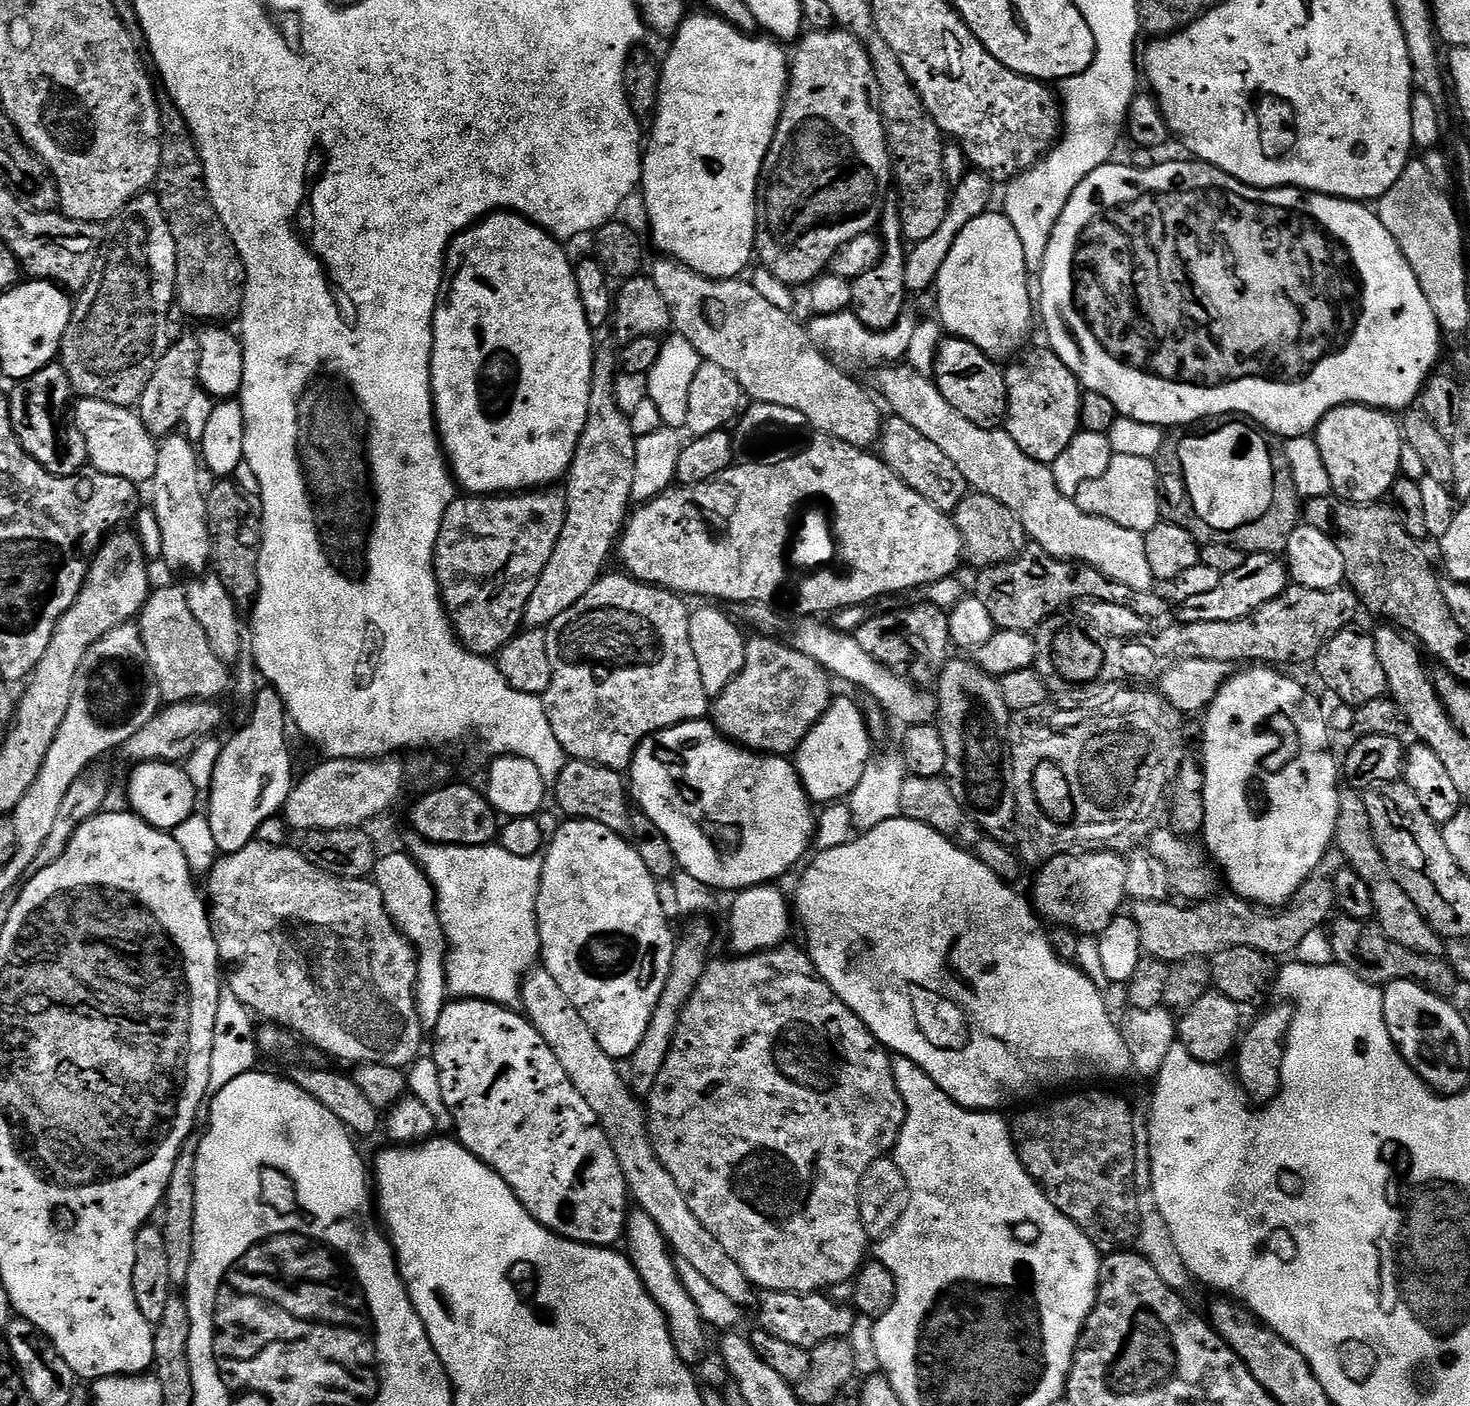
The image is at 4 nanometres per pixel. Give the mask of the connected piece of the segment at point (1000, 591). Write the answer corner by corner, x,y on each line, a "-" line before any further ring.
1035,546
1025,547
1012,560
979,569
977,576
980,577
976,580
974,595
983,602
986,610
990,610
990,618
994,618
997,629
1035,630
1043,620
1067,609
1064,608
1067,604
1075,605
1082,600
1114,602
1134,610
1134,614
1148,617
1152,622
1156,622
1168,608
1167,602
1159,596
1159,591
1135,592
1130,590
1130,586
1122,586
1091,564
1058,560
1046,550

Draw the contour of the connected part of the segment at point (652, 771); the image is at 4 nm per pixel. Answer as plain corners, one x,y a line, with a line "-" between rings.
707,719
687,720
684,724
675,724
673,728
664,728
661,732
646,737
638,746
636,757
632,759
630,775
632,775
632,780
630,776
630,792
635,803
636,800
640,803
637,804
639,811
645,812
650,818
650,822
654,822
654,826
658,826
658,830
662,830
662,834
666,834
666,842
670,842
670,846
674,850
677,865
683,871
694,874
694,878
698,878
698,882
702,882
710,889
725,888
728,894
732,894
737,890
753,888
756,884
779,881
779,876
786,875
804,855
806,855
805,857
809,855
808,844
810,848
814,840
814,812
812,816
814,804
808,799
808,791
800,781
800,775
796,773
795,763
782,756
761,754
741,746
729,740
728,737
721,736
715,724

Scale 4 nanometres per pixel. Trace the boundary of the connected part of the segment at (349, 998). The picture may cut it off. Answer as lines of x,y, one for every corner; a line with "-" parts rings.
253,842
245,846
242,850
237,852
230,852
221,855
215,865
213,865
211,872
206,877
208,883
208,892
206,888
206,896
210,901
210,919
212,921
212,933
214,934
214,942
218,946
218,954
220,955
220,963
226,969
226,986
234,994
240,1002
244,1003
249,1012
255,1014
257,1017
263,1018
265,1021
273,1024
281,1024
289,1032
295,1034
301,1041
309,1040
312,1043
311,1047
322,1053
325,1057
337,1056
340,1060
349,1060
349,1065
355,1066
358,1064
381,1064
382,1066
390,1066
391,1068
398,1068
401,1070
407,1069
409,1066
416,1063
418,1057
421,1055
420,1047
424,1044
424,1037
426,1031
419,1018
419,1012
416,1009
416,973
417,973
417,954
412,946
411,941
403,935
397,928
395,921
392,920
391,914
387,912
386,906
383,904
382,894
376,888
371,879
365,878
363,880
343,880
340,876
330,874
326,870
322,870
318,866
314,866
307,860
303,851
292,848
279,848
276,844
260,844
261,842

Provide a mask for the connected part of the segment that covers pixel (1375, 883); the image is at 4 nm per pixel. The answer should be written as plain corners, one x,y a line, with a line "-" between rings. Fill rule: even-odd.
1344,787
1339,789
1339,793
1334,844
1344,855
1345,861
1362,878
1362,882
1370,886
1370,898
1374,898
1374,916
1384,935
1398,942
1400,946
1406,946
1408,950
1427,956
1440,956
1445,951
1445,941
1433,930
1428,919
1418,910
1418,906
1414,906
1410,894
1402,890
1400,883
1392,876
1392,871
1388,869
1388,864
1380,853
1380,847
1376,845
1374,830
1370,826
1370,810
1366,810
1363,795
1352,788

